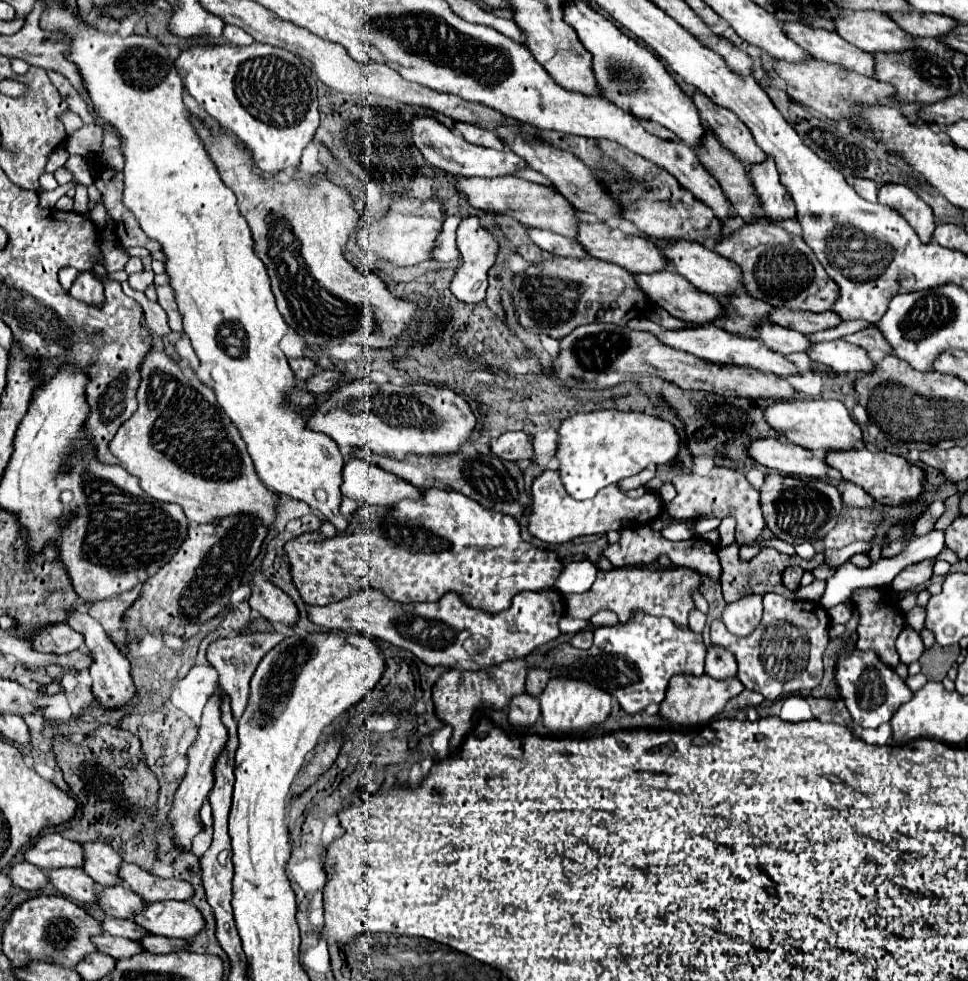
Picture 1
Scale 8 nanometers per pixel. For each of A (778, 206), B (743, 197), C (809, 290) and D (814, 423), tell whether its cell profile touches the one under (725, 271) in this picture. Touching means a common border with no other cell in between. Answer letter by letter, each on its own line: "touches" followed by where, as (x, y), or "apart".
A: apart
B: apart
C: touches (735, 264)
D: apart

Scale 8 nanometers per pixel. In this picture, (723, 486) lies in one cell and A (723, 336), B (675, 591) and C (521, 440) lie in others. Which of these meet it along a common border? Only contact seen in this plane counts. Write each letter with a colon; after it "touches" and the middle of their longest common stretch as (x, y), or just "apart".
A: apart
B: apart
C: apart

